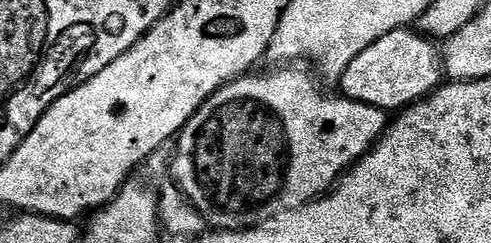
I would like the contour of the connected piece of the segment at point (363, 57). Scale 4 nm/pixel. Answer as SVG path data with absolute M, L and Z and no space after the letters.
M405 27L382 35L364 51L354 55L340 76L338 88L351 101L361 101L375 109L399 111L427 97L441 84L442 57L437 46L415 28Z

